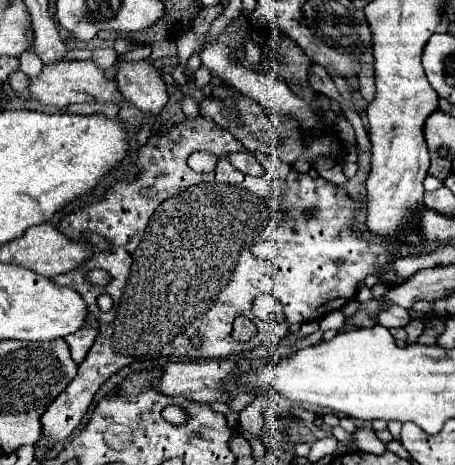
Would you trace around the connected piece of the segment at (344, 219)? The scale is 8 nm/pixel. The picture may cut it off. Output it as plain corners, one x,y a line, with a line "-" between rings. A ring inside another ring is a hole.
201,116
187,118
187,120
181,122
179,126
173,126
167,134
161,134
161,136
159,136
159,134
153,134
153,136
147,140
147,144
137,152
135,166
139,166
139,172
137,172
135,178
131,178
131,180
127,180
127,178
117,180
117,182
105,192
103,198
93,200
91,204
81,206
81,208
75,208
73,212
61,216
61,220
59,220
59,224
57,224
57,230
59,230
61,234
69,236
73,242
85,244
85,242
87,242
85,234
95,232
95,234
107,238
109,248
107,248
107,250
95,250
93,256
87,258
81,266
77,266
75,270
65,272
65,274
59,274
59,276
53,278
55,284
59,284
59,286
69,286
69,288
73,288
73,290
77,290
77,292
81,294
81,298
85,300
89,312
91,312
91,314
97,318
97,322
99,322
99,336
95,338
95,344
93,344
93,348
89,350
87,358
79,364
79,372
77,372
77,376
73,378
73,382
59,394
59,398
55,398
55,400
51,402
51,406
49,406
49,408
45,410
45,414
41,416
43,434
49,436
49,448
51,448
55,442
65,440
65,438
79,426
79,422
81,422
81,418
85,416
89,404
93,402
95,392
101,388
101,384
103,384
105,380
109,380
109,378
111,378
117,370
121,370
123,366
129,366
129,364
133,364
133,362
137,362
137,360
153,360
153,358
169,358
169,356
175,356
175,358
189,356
189,358
195,358
195,360
199,360
199,358
227,358
227,356
231,356
231,354
237,354
237,352
241,352
241,350
251,350
262,343
277,345
279,341
288,334
288,324
295,324
295,322
303,324
303,322
311,322
311,320
321,320
321,318
325,318
329,312
341,310
341,308
357,294
359,284
361,284
367,276
375,274
375,276
381,278
380,269
382,264
391,264
391,260
395,258
389,250
383,248
383,244
385,244
385,246
405,246
405,242
401,242
401,240
389,240
389,238
383,240
383,238
377,236
377,234
369,234
369,230
359,230
359,228
357,228
357,220
355,220
355,216
351,214
351,212
359,212
357,202
355,202
343,188
339,188
339,186
327,182
325,178
315,178
315,180
313,180
309,174
299,174
299,172
295,172
291,164
281,162
277,156
269,156
269,154
261,154
261,152
257,152
255,158
257,158
257,162
263,166
263,174
261,174
259,178
247,176
247,174
239,172
237,168
233,168
233,166
229,164
229,160
227,160
227,154
229,154
229,152
241,152
241,142
237,142
229,132
221,130
221,126
217,126
215,122
209,122
209,120
201,118
-
199,150
211,152
211,154
217,156
217,166
215,166
213,172
209,172
209,174
197,174
197,172
193,172
193,170
189,168
187,158
189,158
193,152
199,152
-
273,182
283,182
283,184
285,184
285,192
273,196
273,192
271,192
-
309,208
313,208
315,212
309,214
-
265,240
273,240
273,242
275,242
277,254
275,254
273,260
257,260
257,258
251,254
251,250
249,250
255,242
265,242
-
337,260
343,260
343,264
337,266
337,264
335,264
-
95,268
103,268
103,270
107,270
107,272
111,274
111,282
109,282
105,288
91,286
91,284
85,280
85,274
87,274
89,270
95,270
-
263,292
275,296
275,298
283,304
283,310
285,310
285,316
287,316
287,323
267,323
258,319
253,314
252,306
255,296
257,296
257,294
263,294
-
99,294
109,294
109,296
113,298
113,308
111,308
109,312
101,312
101,310
97,308
97,302
95,302
95,300
97,300
-
237,314
247,316
247,318
257,326
256,337
248,342
237,342
237,340
231,336
231,332
233,332
233,320
235,320
-
197,332
203,332
203,354
191,346
191,336
197,334

